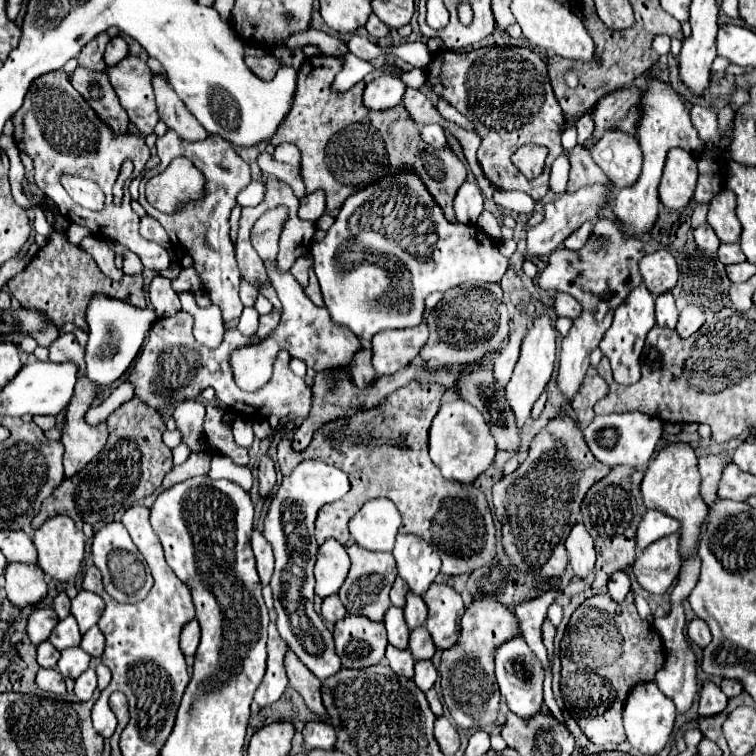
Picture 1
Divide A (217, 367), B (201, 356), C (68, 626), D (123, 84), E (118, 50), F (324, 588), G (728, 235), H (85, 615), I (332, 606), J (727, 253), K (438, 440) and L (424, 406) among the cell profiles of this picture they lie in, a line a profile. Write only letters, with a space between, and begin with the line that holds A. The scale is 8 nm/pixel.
A B
C
D
E
F
G
H
I
J
K
L

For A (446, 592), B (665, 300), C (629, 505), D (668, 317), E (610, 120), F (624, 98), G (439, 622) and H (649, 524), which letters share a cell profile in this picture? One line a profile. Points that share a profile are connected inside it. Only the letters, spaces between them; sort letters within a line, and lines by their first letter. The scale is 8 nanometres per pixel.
A G
B D
C
E F
H

